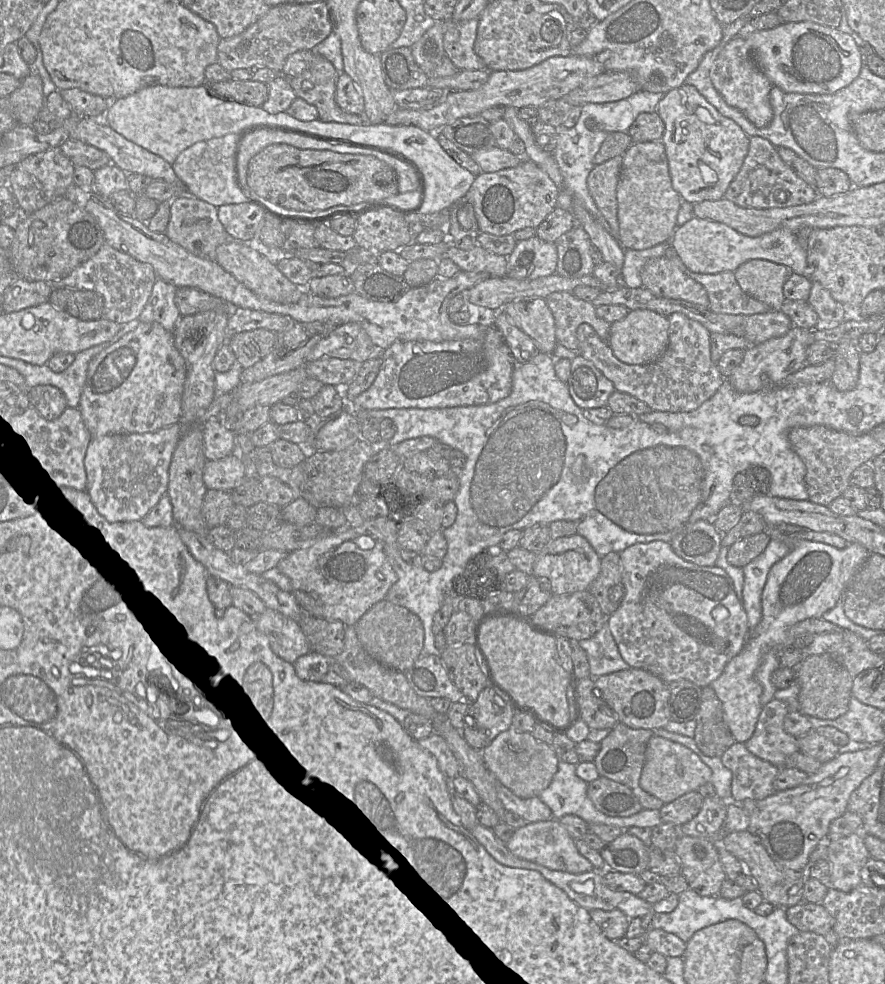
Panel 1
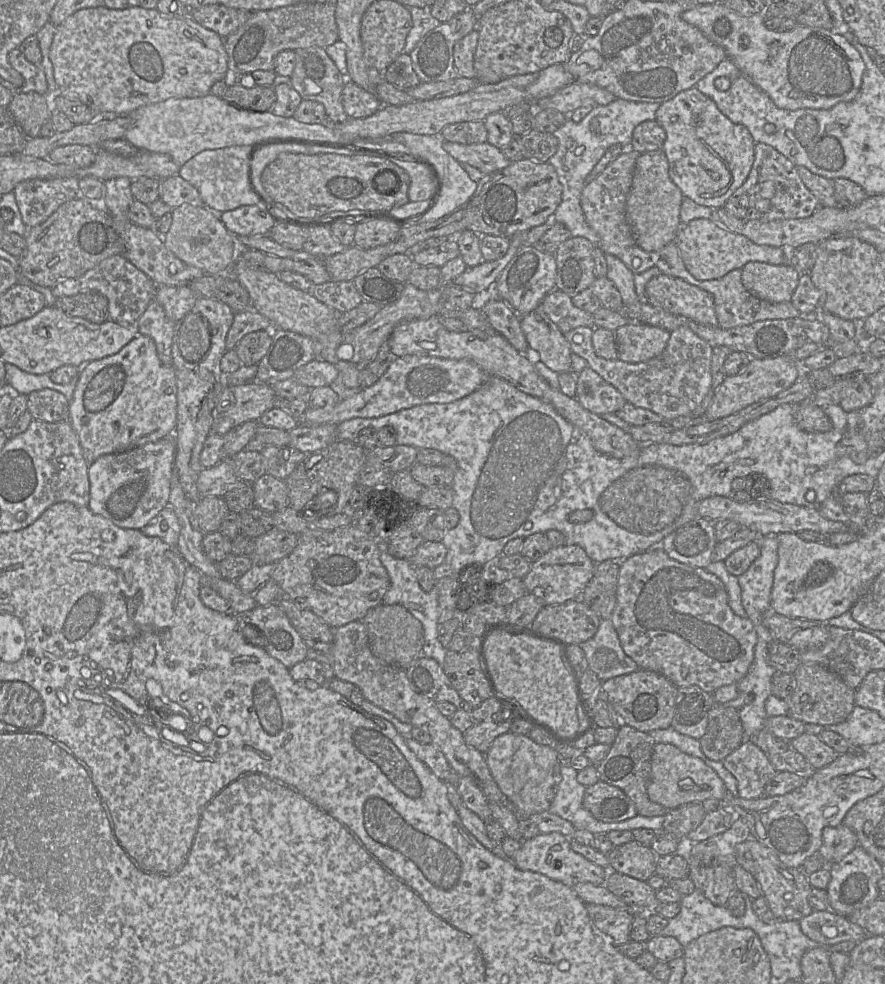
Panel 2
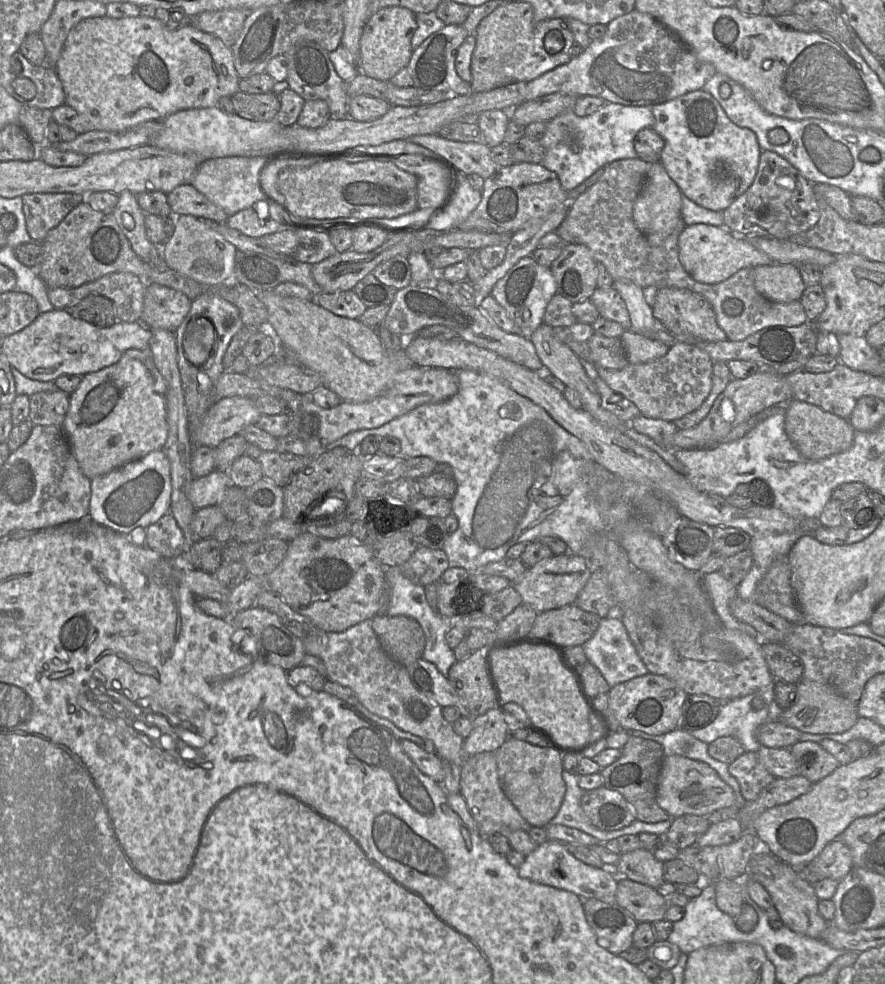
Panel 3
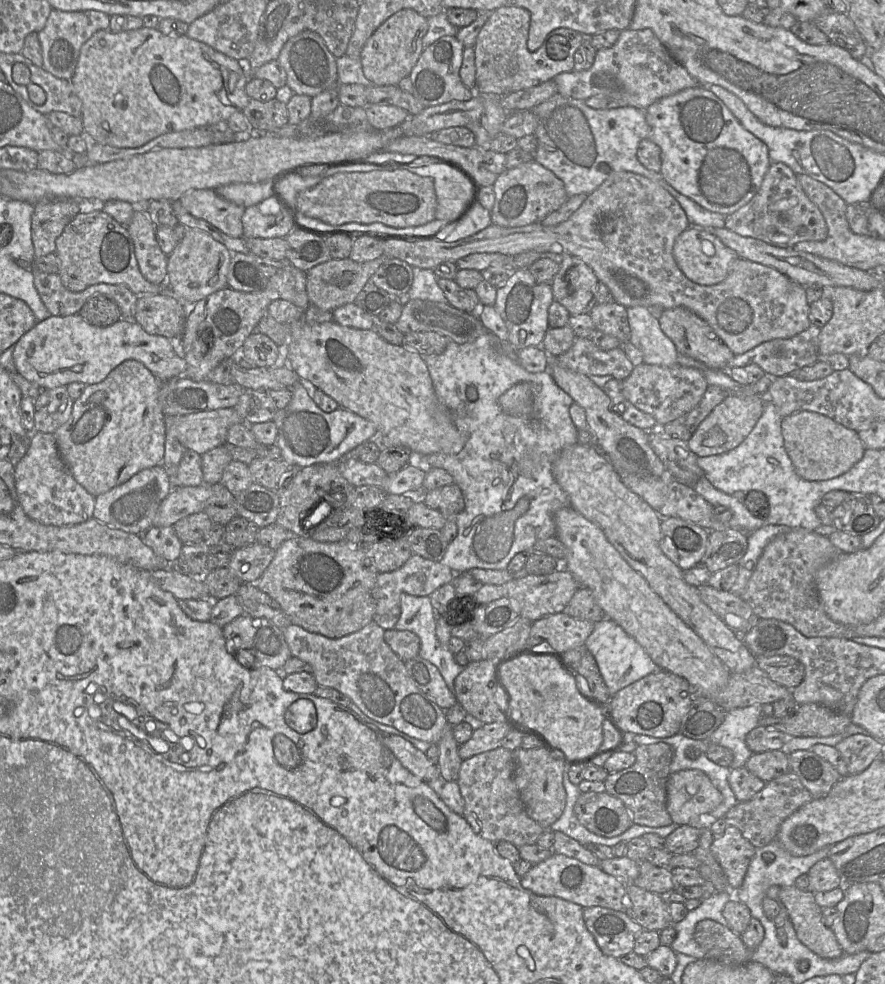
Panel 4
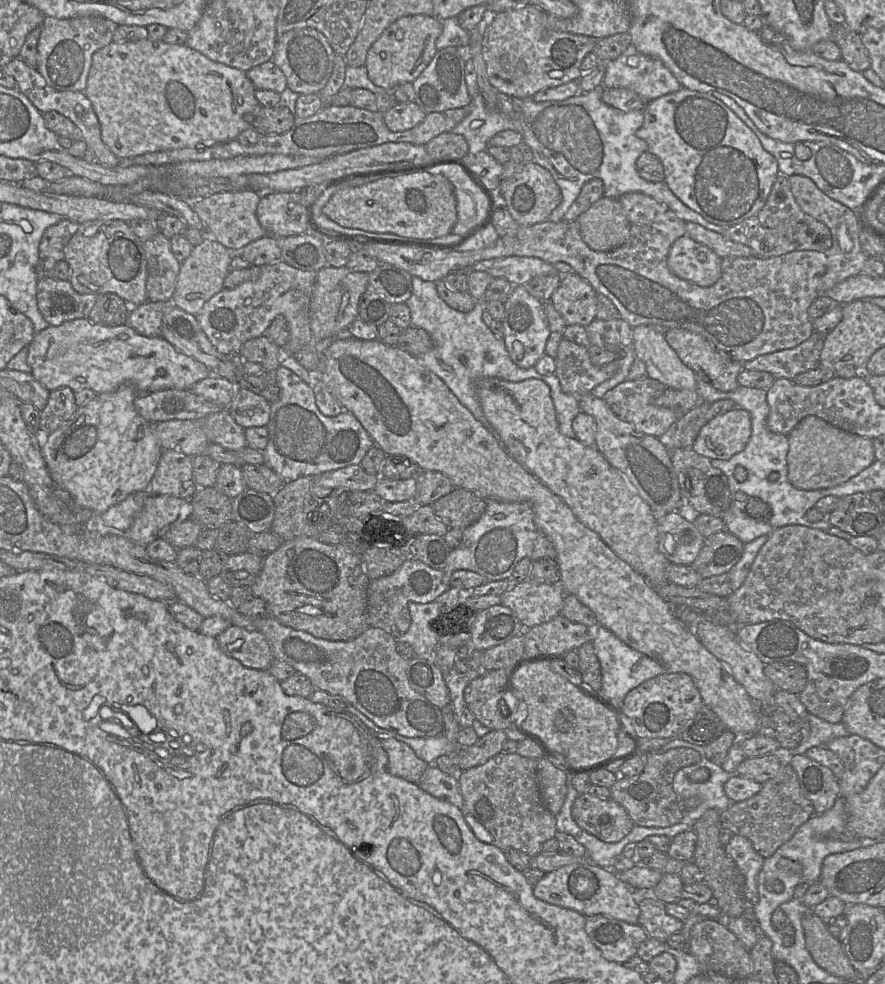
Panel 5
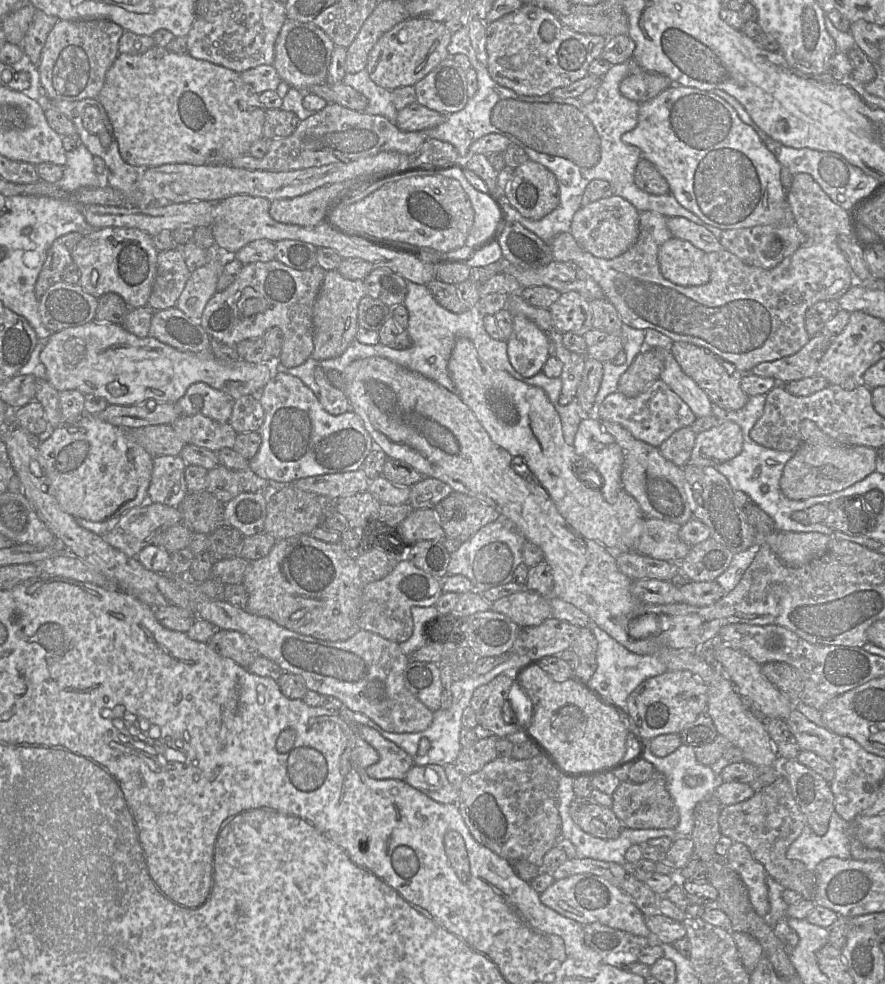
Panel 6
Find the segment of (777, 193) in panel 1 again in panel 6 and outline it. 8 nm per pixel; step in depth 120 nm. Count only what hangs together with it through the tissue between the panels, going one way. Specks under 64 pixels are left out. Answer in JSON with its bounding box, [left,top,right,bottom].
[720,223,806,269]

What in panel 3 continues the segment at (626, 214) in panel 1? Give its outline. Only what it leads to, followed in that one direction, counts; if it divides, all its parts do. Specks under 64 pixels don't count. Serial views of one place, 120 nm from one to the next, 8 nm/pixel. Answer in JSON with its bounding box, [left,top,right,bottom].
[633,161,682,245]

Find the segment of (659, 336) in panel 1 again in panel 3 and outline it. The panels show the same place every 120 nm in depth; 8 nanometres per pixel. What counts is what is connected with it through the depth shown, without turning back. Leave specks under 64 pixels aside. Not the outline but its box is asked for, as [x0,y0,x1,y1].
[620,330,670,364]

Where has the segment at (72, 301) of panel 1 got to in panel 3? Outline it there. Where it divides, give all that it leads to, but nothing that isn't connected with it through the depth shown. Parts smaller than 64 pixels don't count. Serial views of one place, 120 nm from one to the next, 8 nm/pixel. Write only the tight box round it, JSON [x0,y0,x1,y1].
[64,294,119,327]

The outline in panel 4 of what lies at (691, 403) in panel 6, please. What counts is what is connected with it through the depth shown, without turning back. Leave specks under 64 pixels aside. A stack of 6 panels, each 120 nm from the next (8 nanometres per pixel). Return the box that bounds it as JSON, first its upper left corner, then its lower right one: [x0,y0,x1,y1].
[627,306,678,366]

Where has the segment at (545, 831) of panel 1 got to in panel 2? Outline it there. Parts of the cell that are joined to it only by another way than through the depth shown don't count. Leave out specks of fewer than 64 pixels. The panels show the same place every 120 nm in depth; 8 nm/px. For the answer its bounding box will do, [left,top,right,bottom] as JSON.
[510,832,608,887]

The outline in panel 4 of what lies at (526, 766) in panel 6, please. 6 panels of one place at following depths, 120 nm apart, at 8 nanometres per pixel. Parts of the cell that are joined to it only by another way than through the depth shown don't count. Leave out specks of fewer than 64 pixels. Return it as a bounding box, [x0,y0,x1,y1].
[457,747,545,848]

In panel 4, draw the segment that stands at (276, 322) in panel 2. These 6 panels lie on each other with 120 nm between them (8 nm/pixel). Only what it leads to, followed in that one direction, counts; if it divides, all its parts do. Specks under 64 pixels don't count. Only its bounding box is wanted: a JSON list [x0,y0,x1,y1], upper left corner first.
[287,315,465,455]

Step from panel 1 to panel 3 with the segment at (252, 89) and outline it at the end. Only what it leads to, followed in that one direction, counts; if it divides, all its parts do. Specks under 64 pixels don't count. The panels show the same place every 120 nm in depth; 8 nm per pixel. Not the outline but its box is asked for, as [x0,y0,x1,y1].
[230,91,281,121]

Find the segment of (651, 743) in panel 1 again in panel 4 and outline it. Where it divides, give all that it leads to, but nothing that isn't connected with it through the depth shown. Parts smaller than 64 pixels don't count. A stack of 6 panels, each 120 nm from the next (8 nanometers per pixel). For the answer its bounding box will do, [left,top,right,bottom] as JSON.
[666,769,723,825]

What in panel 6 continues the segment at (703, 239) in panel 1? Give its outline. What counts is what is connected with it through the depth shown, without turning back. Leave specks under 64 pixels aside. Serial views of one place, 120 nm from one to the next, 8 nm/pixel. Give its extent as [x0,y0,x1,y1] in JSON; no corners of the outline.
[658,237,710,286]

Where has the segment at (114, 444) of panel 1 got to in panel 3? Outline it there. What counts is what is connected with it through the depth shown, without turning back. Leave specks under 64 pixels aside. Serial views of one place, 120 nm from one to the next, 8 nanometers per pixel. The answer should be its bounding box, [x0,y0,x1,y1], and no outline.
[89,450,171,535]

